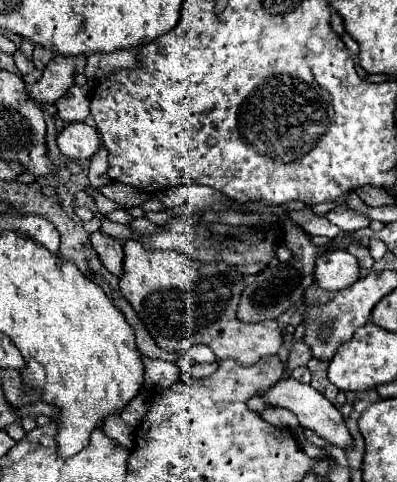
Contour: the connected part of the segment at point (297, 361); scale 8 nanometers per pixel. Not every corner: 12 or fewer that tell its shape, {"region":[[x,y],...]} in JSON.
{"region":[[300,341],[292,347],[286,369],[292,371],[312,359],[310,349]]}

